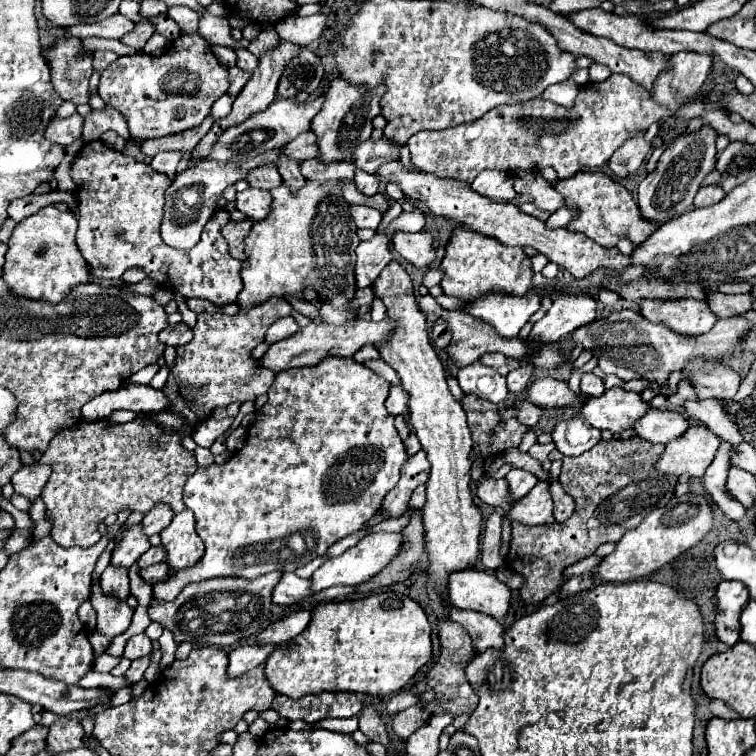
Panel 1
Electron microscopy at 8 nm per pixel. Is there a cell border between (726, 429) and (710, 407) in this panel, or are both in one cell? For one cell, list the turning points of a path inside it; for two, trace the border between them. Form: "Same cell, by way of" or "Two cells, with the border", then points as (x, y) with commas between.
Same cell, by way of (717, 418)

